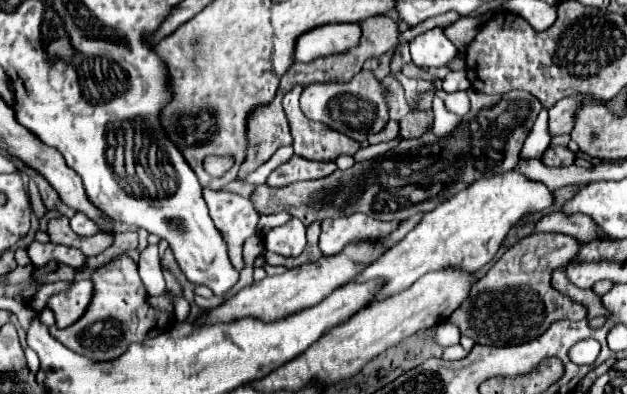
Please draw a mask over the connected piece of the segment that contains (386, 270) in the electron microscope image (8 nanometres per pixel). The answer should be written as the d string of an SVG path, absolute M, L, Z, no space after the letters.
M512 170L510 174L502 174L498 178L482 178L474 182L474 186L468 186L454 198L448 198L444 204L424 214L424 218L414 226L414 230L410 230L398 244L388 248L366 270L358 272L350 282L362 284L370 280L380 280L382 286L374 294L372 302L382 302L384 298L406 290L408 286L412 286L414 280L434 270L458 266L460 270L472 274L494 258L508 230L524 214L540 212L550 204L550 190L542 182L530 180L518 170Z

